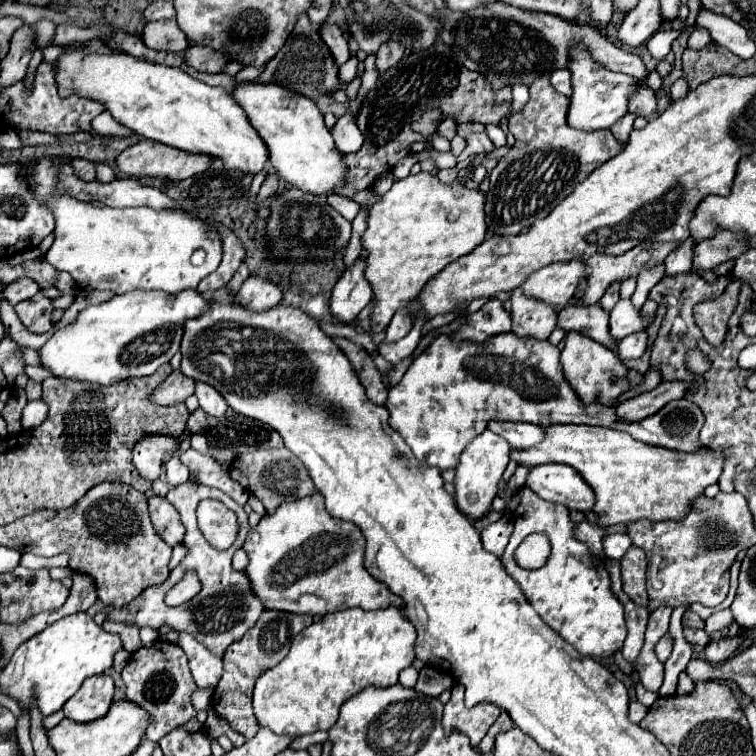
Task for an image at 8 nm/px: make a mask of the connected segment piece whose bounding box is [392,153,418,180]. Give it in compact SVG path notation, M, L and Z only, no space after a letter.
M412 153L412 155L406 155L396 167L394 167L394 177L396 177L397 180L402 179L402 177L408 177L408 173L410 173L410 170L412 168L412 165L418 161L418 155L416 153Z

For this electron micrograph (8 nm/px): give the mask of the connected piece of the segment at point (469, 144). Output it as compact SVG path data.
M472 133L466 137L466 149L462 151L460 159L468 157L472 153L492 153L492 151L494 151L494 145L486 133Z

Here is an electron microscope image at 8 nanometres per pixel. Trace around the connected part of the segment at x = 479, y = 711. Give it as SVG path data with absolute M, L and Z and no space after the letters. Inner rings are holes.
M460 683L452 689L452 699L444 705L444 717L442 727L446 735L452 731L468 735L472 747L478 747L490 725L498 719L500 709L490 703L480 703L474 709L466 709L464 705L464 687Z

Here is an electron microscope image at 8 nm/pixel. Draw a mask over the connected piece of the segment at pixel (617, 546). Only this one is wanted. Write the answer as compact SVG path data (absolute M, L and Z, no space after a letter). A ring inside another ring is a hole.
M614 533L614 535L604 537L604 551L608 553L610 559L620 559L630 545L632 541L624 533Z

